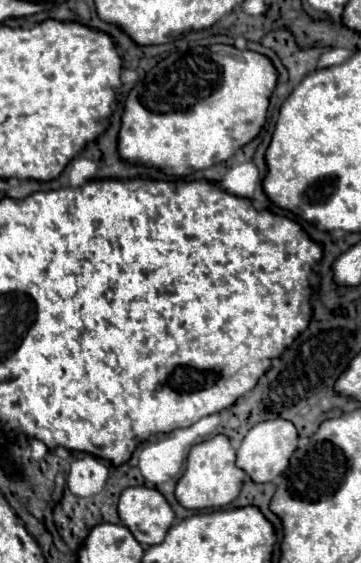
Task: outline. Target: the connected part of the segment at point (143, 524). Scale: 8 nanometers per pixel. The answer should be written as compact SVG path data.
M133 486L121 492L119 518L143 546L151 546L163 542L173 526L175 512L159 490Z

